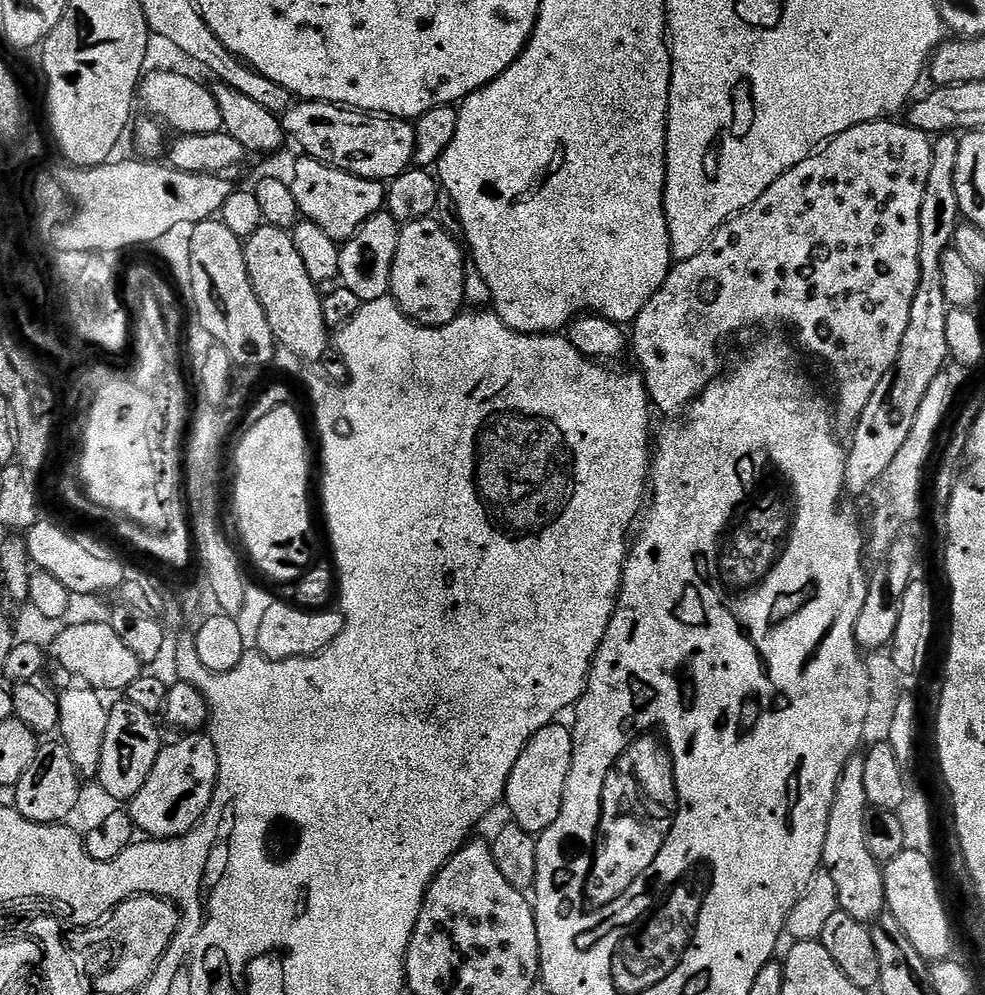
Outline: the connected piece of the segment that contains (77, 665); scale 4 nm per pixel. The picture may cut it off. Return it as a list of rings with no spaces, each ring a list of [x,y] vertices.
[[[108,622],[72,624],[69,628],[62,629],[52,644],[52,652],[50,648],[50,656],[60,663],[62,671],[77,676],[80,679],[77,681],[101,694],[123,693],[130,686],[130,682],[142,675],[142,665],[134,650],[130,650],[130,646],[126,646],[126,642],[122,642],[122,638],[114,634],[112,625]]]

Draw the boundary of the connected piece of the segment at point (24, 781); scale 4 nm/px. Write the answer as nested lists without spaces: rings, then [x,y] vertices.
[[[41,743],[34,754],[34,762],[30,762],[30,770],[26,770],[26,774],[22,774],[20,781],[14,785],[14,807],[35,824],[59,824],[67,821],[67,816],[75,810],[80,800],[80,783],[82,777],[74,762],[70,762],[70,754],[63,743]]]

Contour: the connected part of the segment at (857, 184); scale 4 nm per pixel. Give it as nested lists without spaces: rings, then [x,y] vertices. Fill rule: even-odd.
[[[892,118],[875,120],[874,122],[866,122],[862,126],[854,126],[850,130],[846,130],[842,134],[838,134],[827,144],[823,145],[815,154],[806,157],[802,162],[798,162],[798,166],[794,166],[790,170],[786,170],[786,174],[782,174],[782,178],[778,178],[778,182],[774,182],[774,186],[770,186],[770,190],[766,190],[766,194],[762,194],[762,198],[758,198],[758,202],[754,202],[744,212],[739,212],[737,216],[727,220],[718,231],[710,238],[710,242],[702,250],[698,250],[698,254],[694,254],[694,258],[689,260],[681,260],[673,263],[670,274],[666,278],[666,282],[662,282],[662,286],[658,290],[658,294],[654,294],[654,298],[650,298],[650,302],[646,302],[646,306],[642,306],[642,310],[638,314],[638,318],[633,320],[630,325],[630,352],[631,355],[636,355],[638,371],[644,377],[644,388],[648,391],[648,399],[651,407],[657,413],[660,412],[664,418],[676,418],[683,413],[692,401],[704,391],[707,384],[711,384],[713,380],[721,375],[722,367],[720,368],[720,347],[731,338],[735,332],[740,332],[743,328],[768,328],[764,330],[776,330],[779,324],[785,324],[788,328],[793,328],[796,331],[796,336],[800,339],[800,344],[808,352],[813,352],[826,367],[832,371],[832,380],[836,383],[836,408],[834,404],[834,420],[837,425],[848,424],[847,426],[855,425],[859,420],[862,410],[866,410],[866,402],[870,402],[870,398],[874,395],[874,389],[878,387],[878,382],[882,382],[882,378],[886,378],[888,371],[894,366],[894,362],[898,358],[898,350],[902,346],[902,337],[906,335],[906,326],[910,323],[910,308],[914,306],[914,294],[918,294],[918,282],[920,281],[920,263],[918,262],[918,210],[922,210],[922,194],[926,194],[926,177],[930,174],[930,162],[932,161],[932,146],[933,141],[930,139],[929,133],[918,130],[912,127],[907,122],[895,124],[897,121]]]

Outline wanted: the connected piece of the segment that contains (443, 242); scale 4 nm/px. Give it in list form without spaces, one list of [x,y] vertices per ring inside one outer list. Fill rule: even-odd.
[[[436,218],[415,220],[401,227],[398,250],[394,254],[390,295],[396,305],[415,324],[421,324],[423,328],[437,328],[438,326],[446,326],[454,317],[461,315],[462,309],[465,307],[465,305],[463,306],[464,260],[466,264],[466,256],[462,248],[461,252],[459,246],[456,245],[455,238],[436,221]]]

